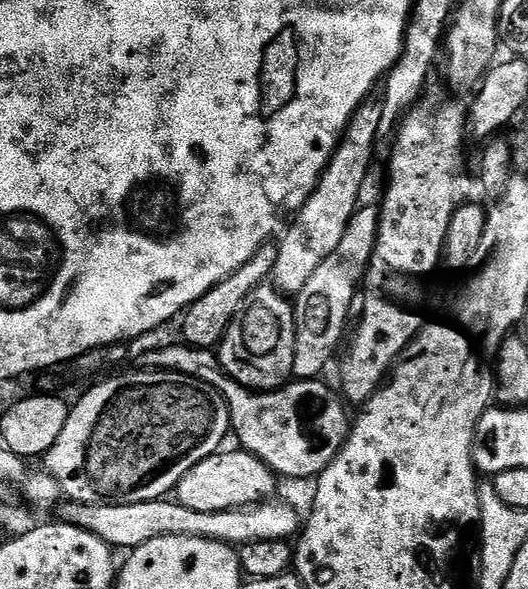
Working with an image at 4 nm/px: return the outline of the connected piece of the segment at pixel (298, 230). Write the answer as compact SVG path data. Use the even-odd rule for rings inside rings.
M367 99L363 101L362 106L355 111L350 122L346 124L346 129L342 132L342 139L328 163L328 167L322 172L318 186L314 188L312 195L303 203L301 209L293 214L292 220L289 222L290 230L288 230L288 225L285 232L281 234L280 240L277 242L276 267L272 274L272 284L279 293L297 295L300 291L304 291L304 283L308 283L308 279L312 279L316 267L320 267L320 263L324 263L324 259L328 259L328 255L332 255L332 251L336 251L340 239L344 239L344 231L348 231L348 223L352 219L352 215L360 208L358 196L361 195L362 188L366 185L366 176L370 173L370 163L374 159L374 141L379 140L381 114L381 100Z

